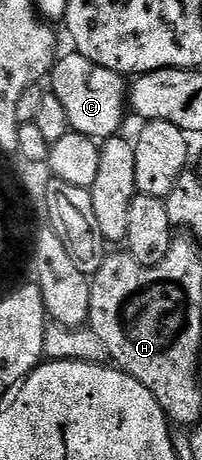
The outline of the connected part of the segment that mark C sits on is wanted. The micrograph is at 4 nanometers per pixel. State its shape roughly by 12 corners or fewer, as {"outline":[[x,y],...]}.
{"outline":[[75,50],[51,90],[70,129],[98,142],[127,116],[126,77]]}

